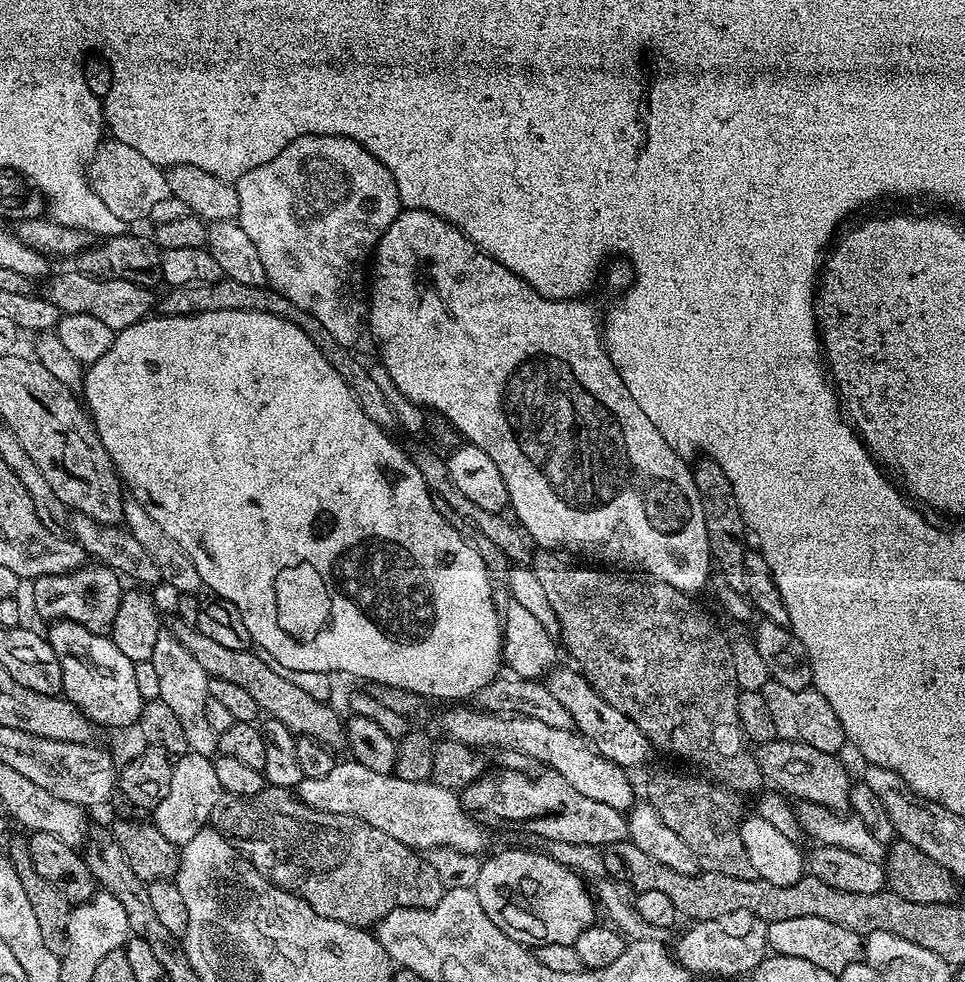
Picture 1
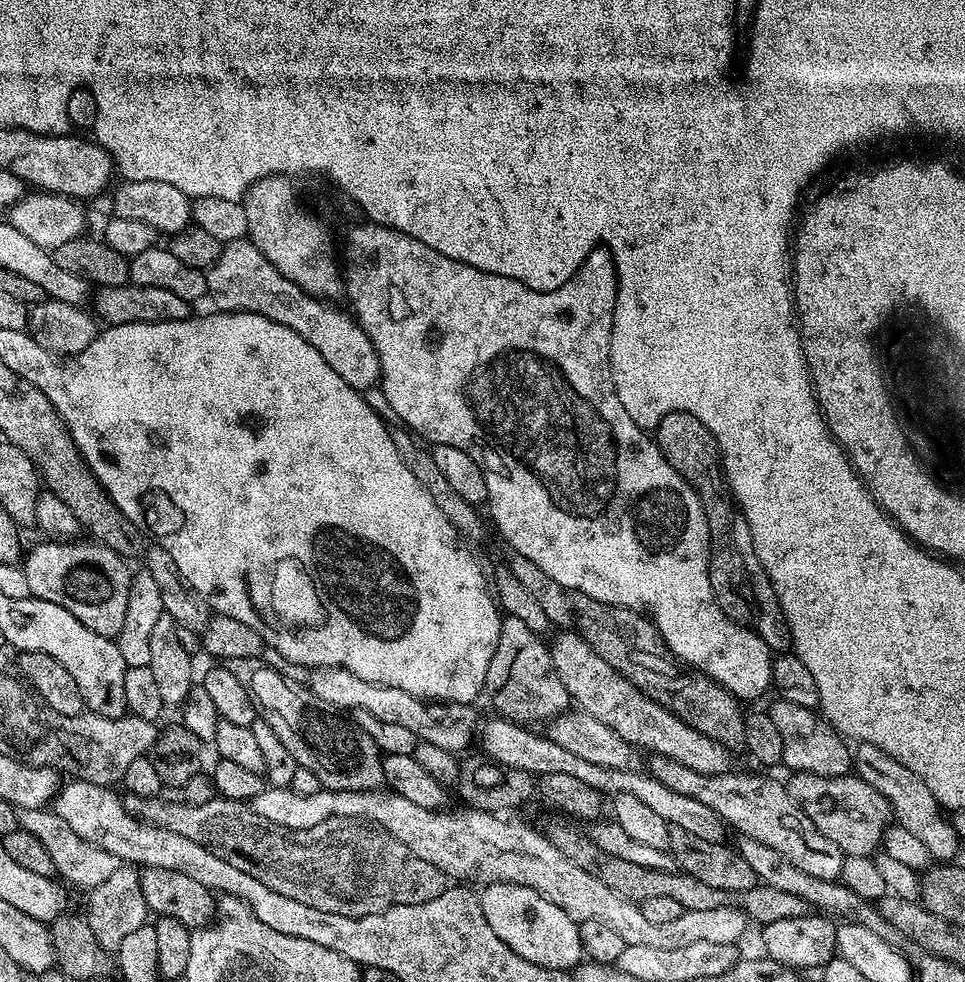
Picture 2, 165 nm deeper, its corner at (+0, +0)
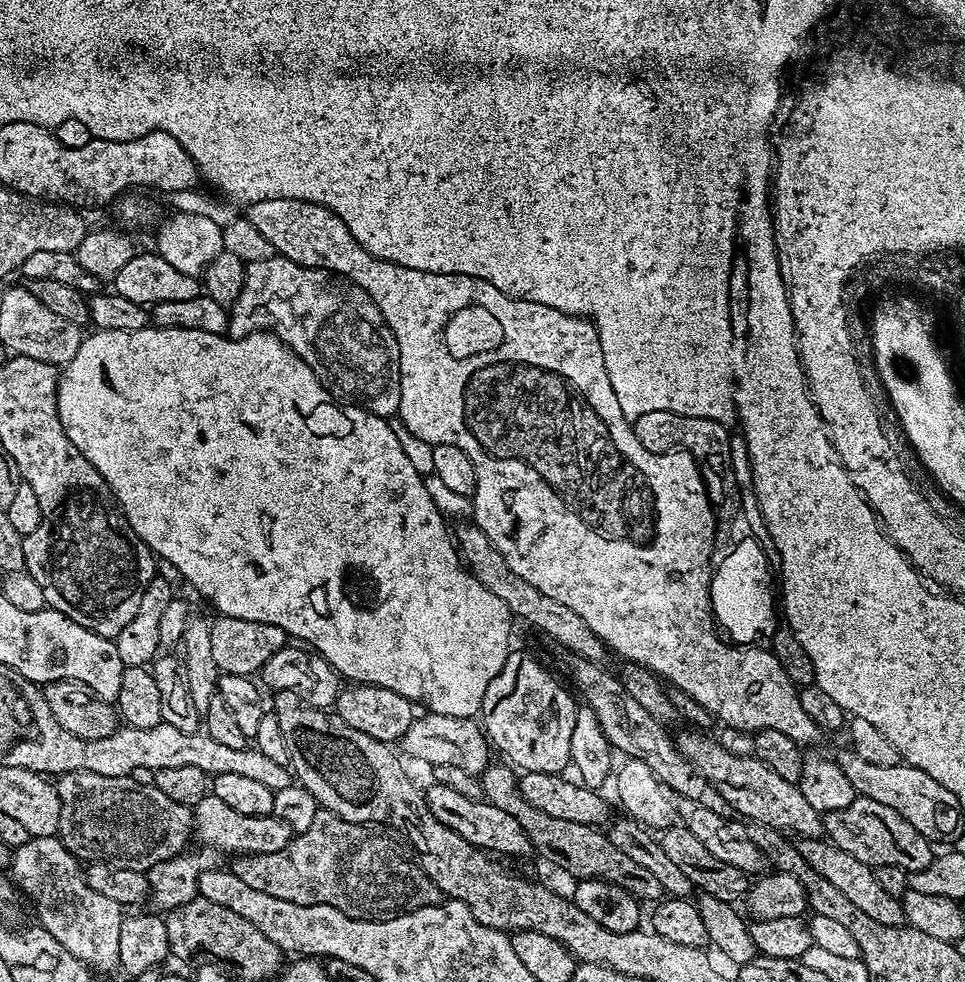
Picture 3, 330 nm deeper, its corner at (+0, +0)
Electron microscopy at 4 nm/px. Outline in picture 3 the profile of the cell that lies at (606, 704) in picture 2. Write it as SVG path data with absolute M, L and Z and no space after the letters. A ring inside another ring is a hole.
M688 731L692 732L684 732L680 737L675 737L676 748L715 786L718 794L722 794L722 798L730 802L737 817L754 824L767 824L769 828L777 828L779 832L796 838L820 838L825 835L821 813L816 812L810 802L806 802L799 783L786 782L786 778L774 774L770 766L751 754L739 756L738 753L723 748L703 731Z

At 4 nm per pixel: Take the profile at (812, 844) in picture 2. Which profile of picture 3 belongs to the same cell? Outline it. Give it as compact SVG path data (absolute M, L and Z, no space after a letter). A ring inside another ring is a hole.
M824 838L801 839L798 847L802 858L806 858L806 862L810 862L810 866L814 866L814 870L818 870L818 874L822 874L826 882L831 882L837 890L842 890L842 894L846 894L846 898L850 898L850 902L854 902L858 910L865 912L869 918L874 918L874 922L882 922L882 926L895 928L905 923L901 897L889 894L879 884L875 868L871 868L866 862L858 862L854 854L846 854L846 850Z

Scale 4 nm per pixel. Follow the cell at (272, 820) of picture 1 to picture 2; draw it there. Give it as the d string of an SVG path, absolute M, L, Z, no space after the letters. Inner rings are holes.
M129 795L126 803L129 812L139 819L172 830L174 834L182 834L182 838L190 838L190 842L208 848L210 854L226 858L230 866L238 866L238 870L250 874L250 878L258 878L258 882L270 886L270 890L278 890L278 894L294 898L294 902L314 906L314 910L322 910L326 914L342 914L357 920L363 916L385 912L399 904L434 902L434 898L438 898L450 887L449 877L438 870L438 866L422 862L422 858L418 858L405 844L398 842L394 834L367 820L335 816L326 822L318 822L318 826L310 826L310 830L290 830L266 822L266 818L259 816L243 800L213 798L205 804L175 804L172 800L162 799L140 799Z

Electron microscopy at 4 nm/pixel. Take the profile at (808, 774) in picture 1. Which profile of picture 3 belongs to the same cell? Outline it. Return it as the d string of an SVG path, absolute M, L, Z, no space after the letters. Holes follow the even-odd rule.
M857 796L850 806L846 806L846 810L827 813L823 822L831 843L846 850L846 854L854 854L858 862L866 862L871 868L898 866L911 874L926 870L934 858L933 845L918 830L914 830L906 818L902 818L898 810L890 810L890 806L882 806L882 802L874 802L865 796Z

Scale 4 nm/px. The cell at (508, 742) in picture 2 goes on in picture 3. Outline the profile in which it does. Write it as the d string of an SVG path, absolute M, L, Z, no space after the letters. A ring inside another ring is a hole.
M425 711L417 715L415 722L406 730L402 741L405 757L413 756L416 760L432 768L438 766L458 766L466 774L479 777L490 763L490 744L484 735L484 729L472 718L450 718L450 714L434 714Z

